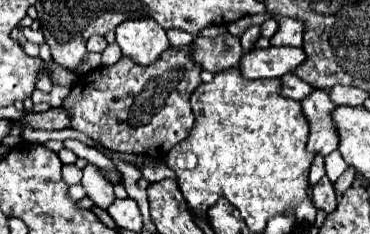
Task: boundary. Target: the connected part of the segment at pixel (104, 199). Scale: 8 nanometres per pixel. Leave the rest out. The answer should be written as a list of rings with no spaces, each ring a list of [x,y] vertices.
[[[86,165],[84,169],[84,177],[82,177],[82,187],[86,189],[86,195],[100,207],[100,209],[108,209],[114,201],[114,185],[104,179],[100,173],[98,173],[98,167],[94,165]]]

